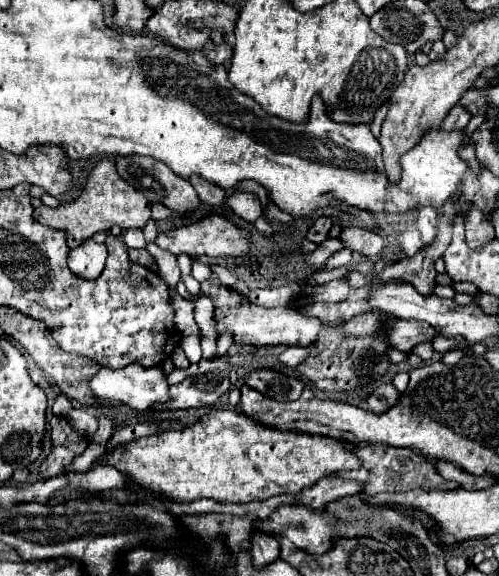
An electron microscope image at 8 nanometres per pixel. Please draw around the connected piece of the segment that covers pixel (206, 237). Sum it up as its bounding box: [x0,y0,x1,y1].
[155,215,249,257]

